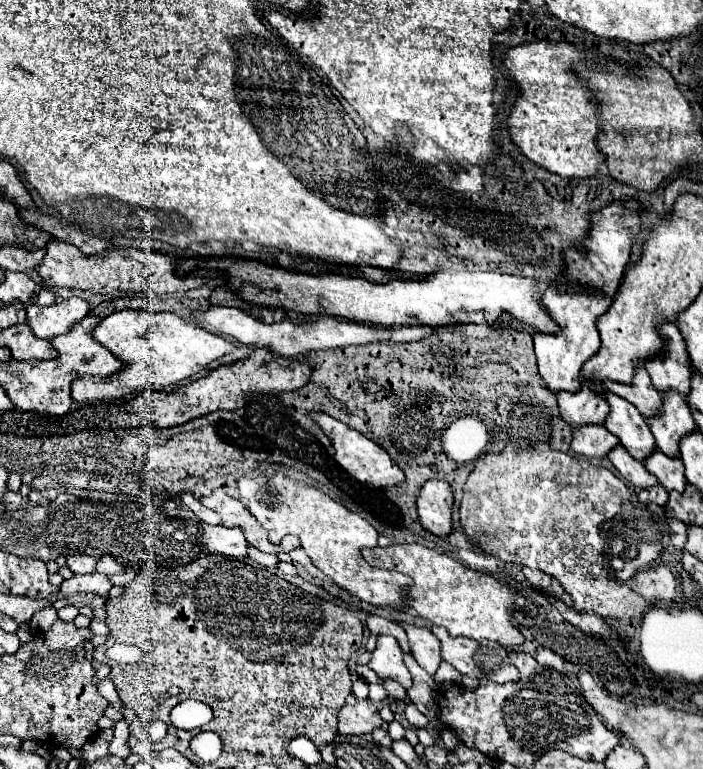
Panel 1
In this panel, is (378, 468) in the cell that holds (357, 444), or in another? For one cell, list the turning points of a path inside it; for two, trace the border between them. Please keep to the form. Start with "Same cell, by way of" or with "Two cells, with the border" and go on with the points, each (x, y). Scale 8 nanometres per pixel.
Same cell, by way of (373, 455)

